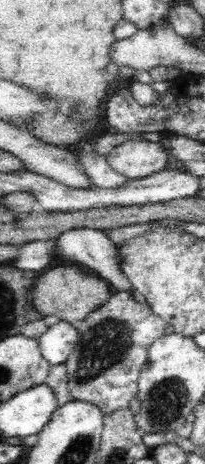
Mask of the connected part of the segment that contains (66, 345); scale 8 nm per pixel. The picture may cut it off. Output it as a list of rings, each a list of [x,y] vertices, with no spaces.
[[[59,320],[38,337],[42,356],[51,365],[65,363],[74,350],[78,331],[74,324]]]

